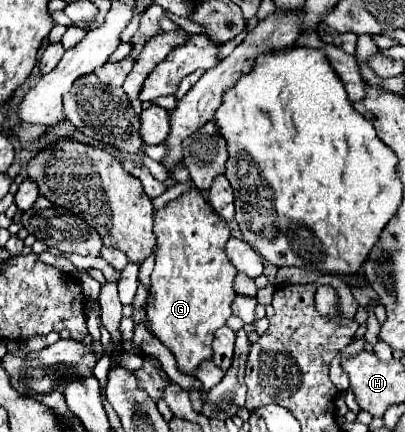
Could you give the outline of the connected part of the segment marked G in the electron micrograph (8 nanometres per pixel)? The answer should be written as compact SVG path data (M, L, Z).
M191 188L189 192L171 200L165 208L159 208L155 212L153 234L157 238L157 252L155 270L151 274L151 296L145 312L151 322L153 334L175 354L179 370L185 374L193 374L203 360L213 358L213 334L217 328L225 326L227 318L231 316L231 302L235 298L233 278L237 270L231 266L223 252L227 240L231 238L231 230L227 222L215 214L215 210L203 198L201 190Z

